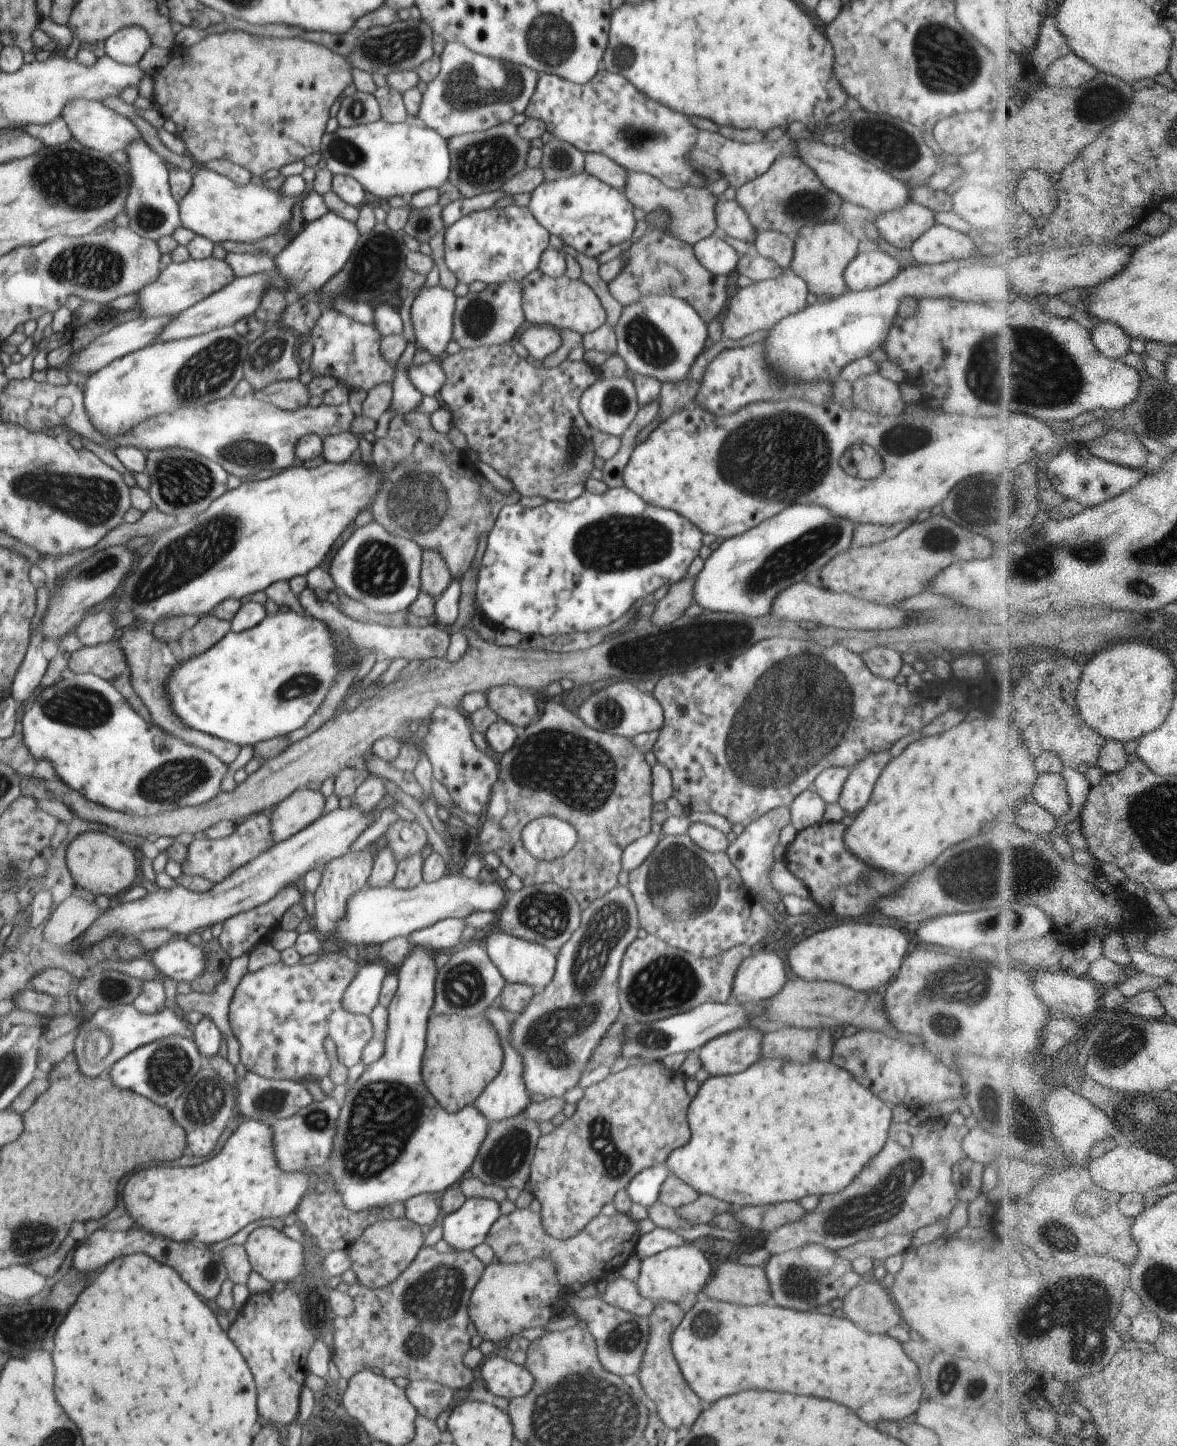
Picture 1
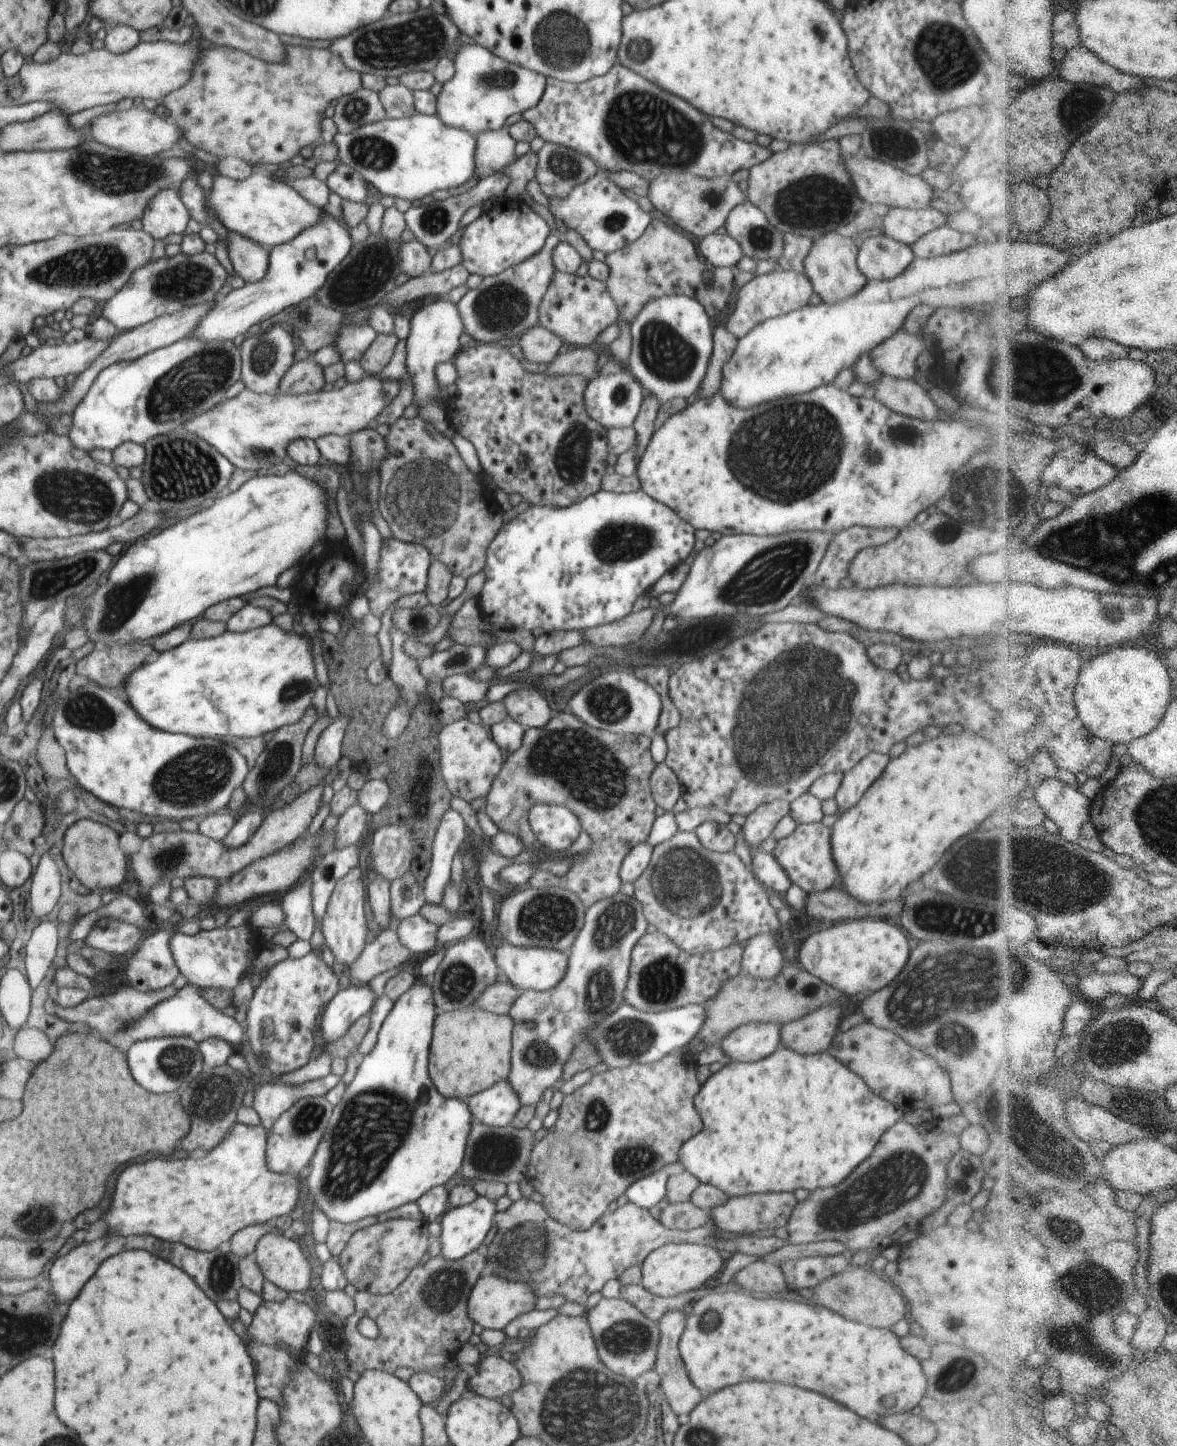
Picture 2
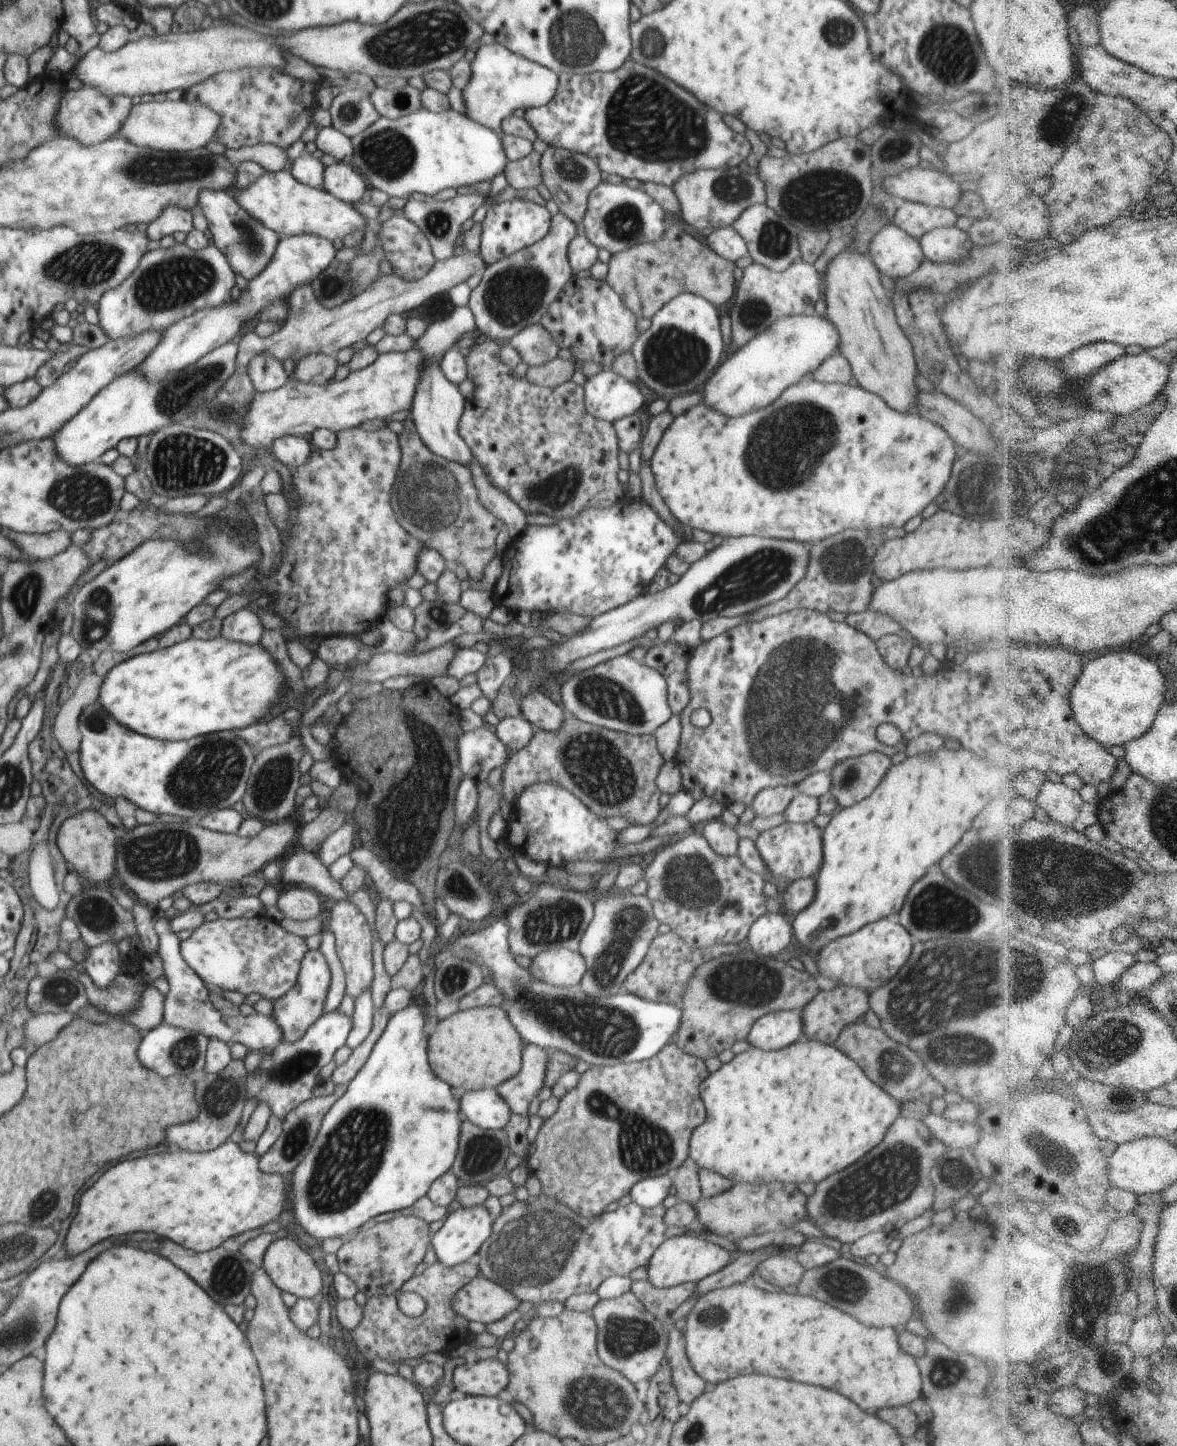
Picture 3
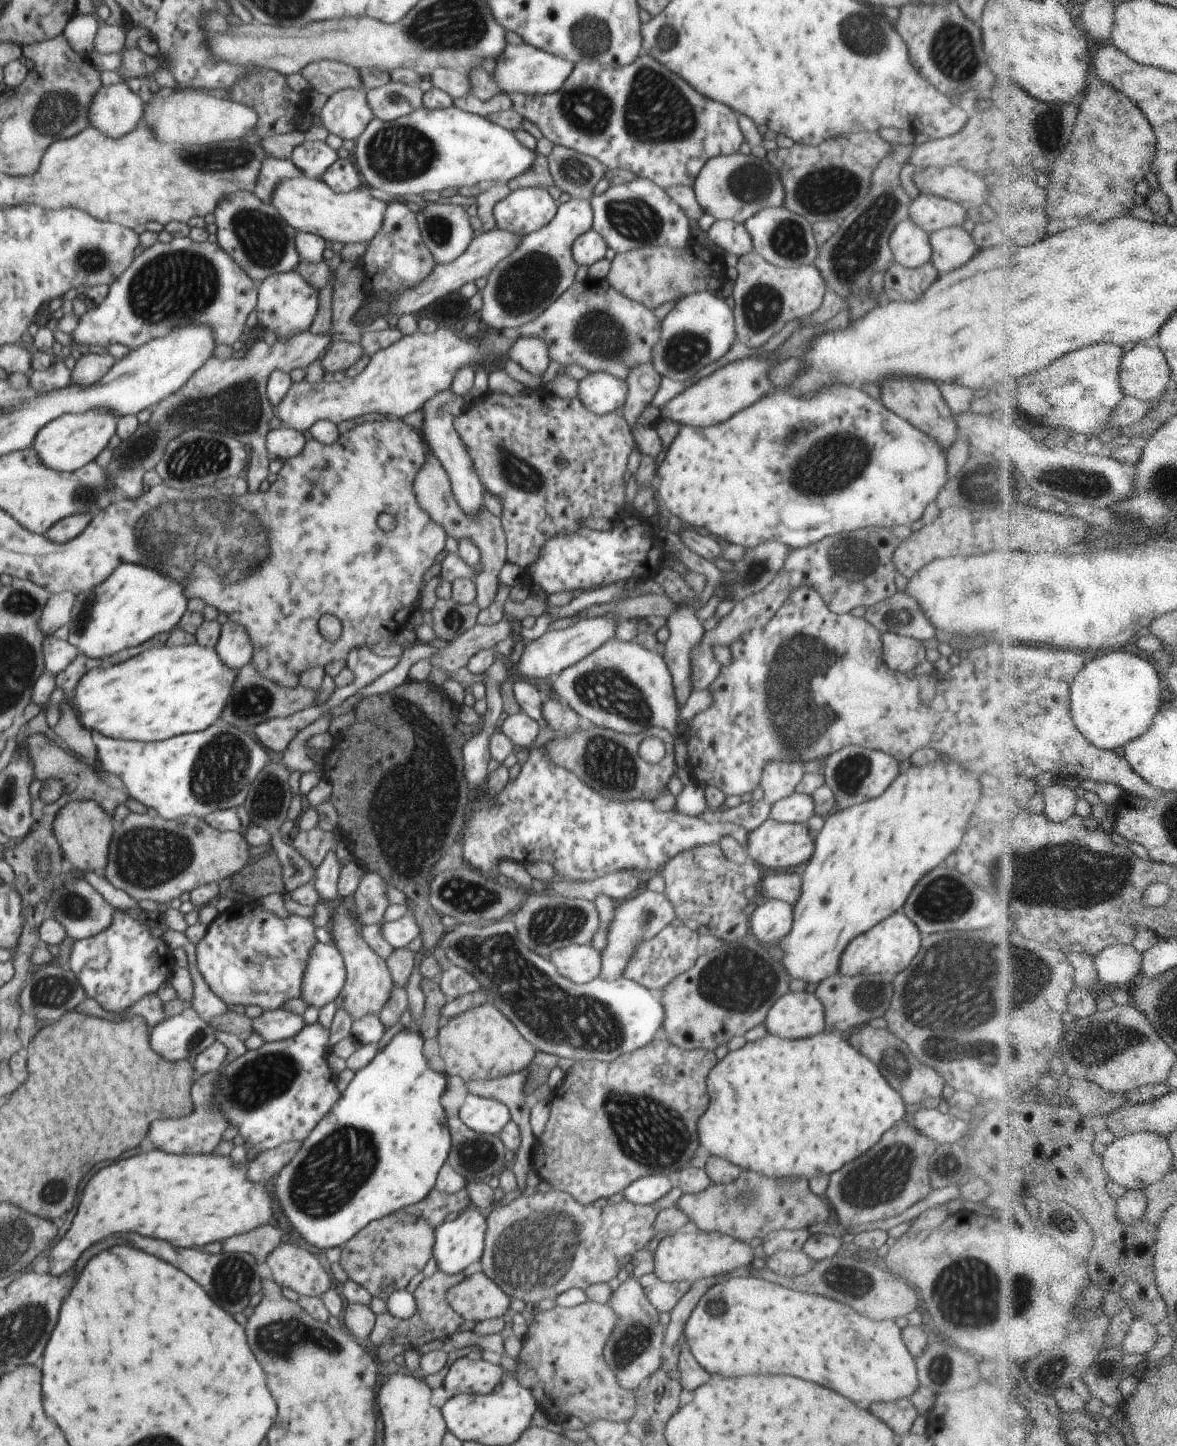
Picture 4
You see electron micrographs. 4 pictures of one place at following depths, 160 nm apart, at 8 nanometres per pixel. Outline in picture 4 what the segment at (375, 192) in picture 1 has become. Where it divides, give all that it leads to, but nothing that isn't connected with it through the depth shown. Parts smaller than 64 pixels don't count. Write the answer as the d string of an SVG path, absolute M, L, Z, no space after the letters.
M423 106L389 122L374 118L355 140L355 146L354 154L359 173L370 188L378 188L394 196L405 194L412 199L418 199L428 190L440 192L449 186L470 187L486 180L508 183L509 180L526 172L538 154L536 150L528 150L522 146L512 131L486 117L462 111L455 106L436 110L428 110Z

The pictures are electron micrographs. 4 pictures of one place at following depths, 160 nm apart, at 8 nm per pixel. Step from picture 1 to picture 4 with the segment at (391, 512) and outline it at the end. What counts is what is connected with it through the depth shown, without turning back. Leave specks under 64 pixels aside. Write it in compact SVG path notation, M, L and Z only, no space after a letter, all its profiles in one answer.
M427 447L425 461L411 484L411 490L416 497L416 503L423 508L424 513L429 515L432 522L444 529L447 538L454 538L456 542L468 539L478 547L481 556L479 560L480 572L478 572L474 581L477 586L477 595L474 601L478 604L480 610L488 608L496 596L500 569L508 561L507 540L501 517L494 516L484 505L481 506L481 511L477 514L477 517L466 514L452 492L451 480L447 472Z

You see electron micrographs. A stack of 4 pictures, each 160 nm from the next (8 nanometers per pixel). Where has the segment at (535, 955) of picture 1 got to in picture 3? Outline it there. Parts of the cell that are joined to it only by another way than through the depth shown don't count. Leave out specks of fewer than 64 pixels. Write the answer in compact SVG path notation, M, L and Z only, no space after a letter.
M565 948L548 949L531 959L526 958L524 963L533 979L538 976L540 980L560 989L578 985L587 967L578 950Z

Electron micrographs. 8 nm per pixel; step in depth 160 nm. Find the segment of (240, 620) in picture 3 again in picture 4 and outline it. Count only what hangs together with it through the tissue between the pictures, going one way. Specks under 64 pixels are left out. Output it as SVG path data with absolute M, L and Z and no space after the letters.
M228 620L221 625L221 635L219 636L215 649L220 660L237 671L253 660L253 644L249 632L240 623L234 621Z

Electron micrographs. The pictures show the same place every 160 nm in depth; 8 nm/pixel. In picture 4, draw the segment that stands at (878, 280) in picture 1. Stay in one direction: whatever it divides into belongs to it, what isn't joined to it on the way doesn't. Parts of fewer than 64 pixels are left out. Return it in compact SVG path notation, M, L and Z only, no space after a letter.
M910 219L903 220L890 233L889 247L895 263L907 269L915 269L931 260L929 234Z

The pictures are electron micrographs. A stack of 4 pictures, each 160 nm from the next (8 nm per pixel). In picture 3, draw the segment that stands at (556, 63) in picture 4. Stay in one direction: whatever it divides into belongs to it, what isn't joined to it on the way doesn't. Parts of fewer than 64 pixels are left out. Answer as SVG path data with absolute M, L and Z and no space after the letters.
M485 40L479 45L470 68L471 75L461 90L466 104L465 115L476 124L495 132L500 141L505 135L501 122L507 116L512 115L514 110L526 110L548 104L556 94L559 83L559 74L552 69L513 53L494 40Z

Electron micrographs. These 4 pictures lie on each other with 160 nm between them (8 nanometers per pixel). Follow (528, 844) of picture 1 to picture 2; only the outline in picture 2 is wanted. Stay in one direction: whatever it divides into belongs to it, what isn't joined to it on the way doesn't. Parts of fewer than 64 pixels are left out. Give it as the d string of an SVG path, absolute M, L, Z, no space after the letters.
M531 805L529 823L539 843L547 850L568 850L582 830L578 817L562 805Z

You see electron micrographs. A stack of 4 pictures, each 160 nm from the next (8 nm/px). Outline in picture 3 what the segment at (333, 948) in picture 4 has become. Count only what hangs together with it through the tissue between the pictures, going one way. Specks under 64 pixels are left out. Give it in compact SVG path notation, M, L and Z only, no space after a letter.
M320 950L306 951L302 957L296 984L273 1002L270 1018L281 1028L281 1040L284 1043L299 1041L306 1031L324 1013L325 1000L331 983L331 972L325 956Z

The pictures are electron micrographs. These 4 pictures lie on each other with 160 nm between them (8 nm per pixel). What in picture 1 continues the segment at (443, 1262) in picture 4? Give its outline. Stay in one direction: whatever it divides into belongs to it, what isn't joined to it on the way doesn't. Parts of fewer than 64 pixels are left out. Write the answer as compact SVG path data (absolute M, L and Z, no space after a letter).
M467 1198L456 1212L443 1215L439 1222L443 1230L443 1239L458 1251L472 1251L475 1246L485 1242L488 1231L500 1215L499 1202L487 1198Z

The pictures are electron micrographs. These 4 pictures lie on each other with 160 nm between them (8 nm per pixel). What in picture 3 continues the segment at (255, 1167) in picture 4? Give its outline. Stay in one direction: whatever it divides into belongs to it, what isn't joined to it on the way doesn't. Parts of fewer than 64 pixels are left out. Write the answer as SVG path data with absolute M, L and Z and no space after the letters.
M337 1084L335 1087L331 1095L321 1098L312 1097L299 1104L283 1118L281 1135L259 1158L259 1167L265 1173L290 1174L304 1160L304 1157L310 1152L314 1140L316 1140L324 1116L326 1116L326 1113L332 1108L336 1100L344 1095L348 1084Z

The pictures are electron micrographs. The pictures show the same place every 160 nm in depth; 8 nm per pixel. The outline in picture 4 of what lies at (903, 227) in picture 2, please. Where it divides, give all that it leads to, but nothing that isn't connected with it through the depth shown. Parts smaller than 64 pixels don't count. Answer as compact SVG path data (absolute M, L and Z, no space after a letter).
M920 192L908 205L908 216L925 233L943 228L965 227L967 209L958 203Z

